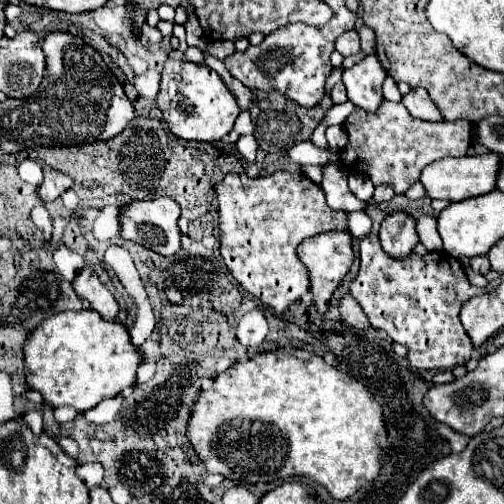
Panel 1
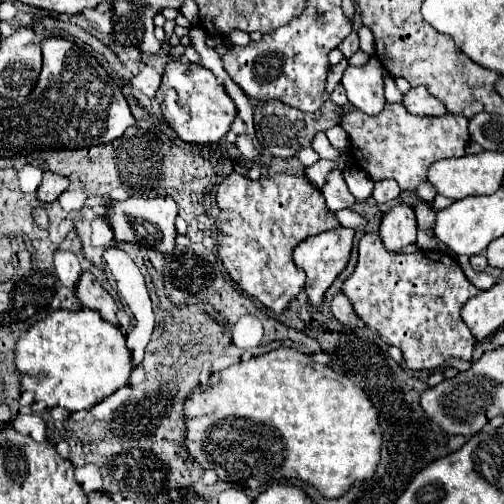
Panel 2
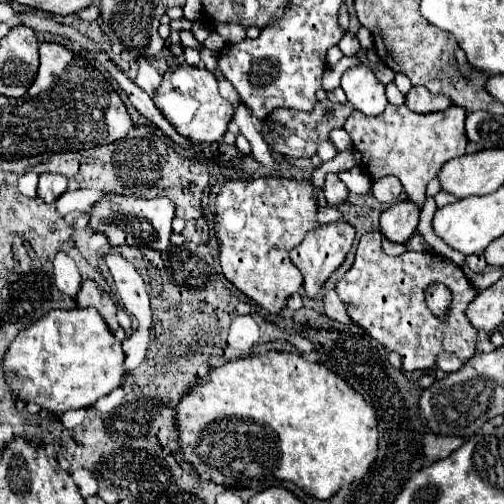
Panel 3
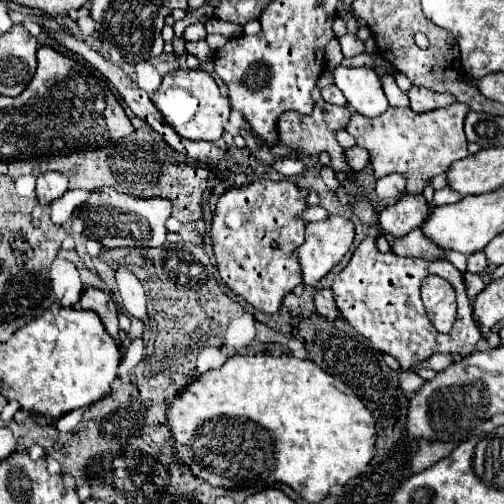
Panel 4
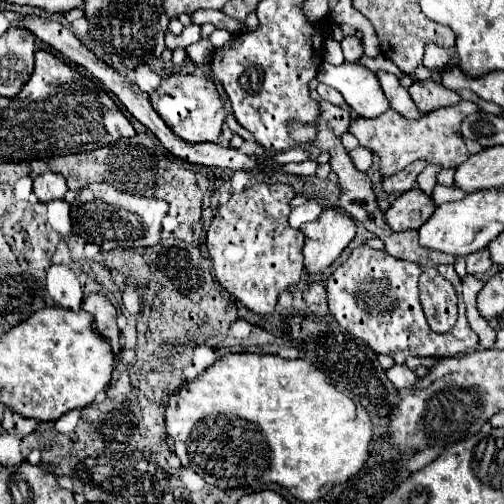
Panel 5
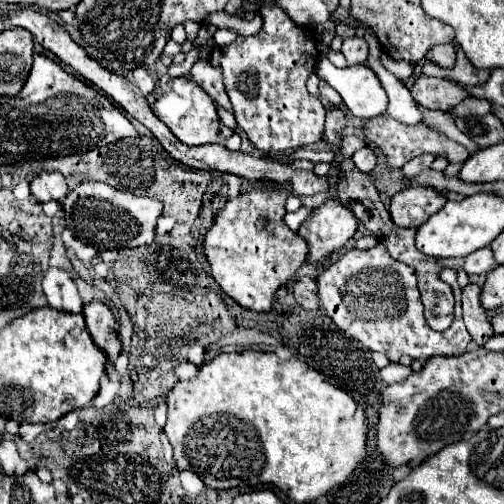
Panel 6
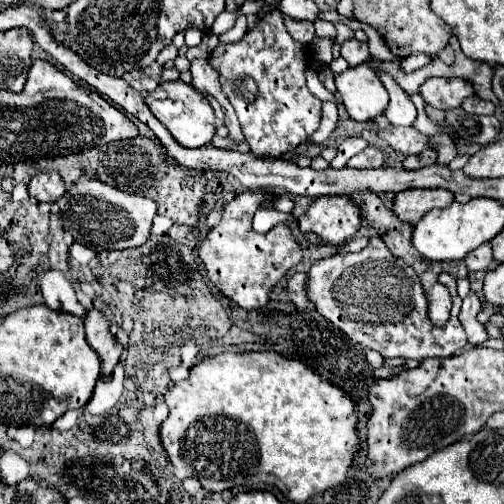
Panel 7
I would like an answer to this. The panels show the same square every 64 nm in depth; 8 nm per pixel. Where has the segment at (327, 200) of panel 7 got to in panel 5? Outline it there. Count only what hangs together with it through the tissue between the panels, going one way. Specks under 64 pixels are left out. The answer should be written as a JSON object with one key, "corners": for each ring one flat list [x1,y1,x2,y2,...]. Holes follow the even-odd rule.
{"corners":[[326,208,326,210,322,210,322,214,314,222,302,224,300,230,306,236,304,266,306,266,308,274,312,276,312,274,324,272,342,254,342,250,350,244,350,240,356,234,356,222,344,210,340,210,340,208]]}

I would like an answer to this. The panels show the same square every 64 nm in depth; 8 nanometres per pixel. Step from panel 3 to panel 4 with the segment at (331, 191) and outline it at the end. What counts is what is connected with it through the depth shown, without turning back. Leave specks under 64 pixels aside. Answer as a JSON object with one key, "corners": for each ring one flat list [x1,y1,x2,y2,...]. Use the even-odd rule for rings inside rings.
{"corners":[[322,166,322,168,320,168,320,178,324,180,324,184,326,184,332,192,338,190,338,180,334,178,334,172,332,172,330,166]]}

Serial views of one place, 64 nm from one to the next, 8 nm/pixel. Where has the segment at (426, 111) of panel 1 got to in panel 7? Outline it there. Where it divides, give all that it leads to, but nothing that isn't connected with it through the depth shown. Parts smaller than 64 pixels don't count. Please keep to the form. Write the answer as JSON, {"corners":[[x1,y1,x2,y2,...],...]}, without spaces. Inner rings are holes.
{"corners":[[428,78,420,86,420,96,434,108,448,110,462,104,464,98,472,96,474,88,462,78]]}

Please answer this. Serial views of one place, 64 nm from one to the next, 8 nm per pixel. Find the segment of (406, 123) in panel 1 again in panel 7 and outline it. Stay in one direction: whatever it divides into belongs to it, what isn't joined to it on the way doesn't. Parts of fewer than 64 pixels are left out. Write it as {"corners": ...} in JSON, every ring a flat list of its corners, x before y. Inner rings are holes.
{"corners":[[470,96,468,100,464,100,462,108,468,110,470,114,484,114,484,110,490,110,490,114,494,114,494,102,482,100,480,96],[386,126,380,130,380,136,386,140,390,148,404,156,420,154,422,150,428,148,428,136,420,134,416,128,398,128,398,126]]}

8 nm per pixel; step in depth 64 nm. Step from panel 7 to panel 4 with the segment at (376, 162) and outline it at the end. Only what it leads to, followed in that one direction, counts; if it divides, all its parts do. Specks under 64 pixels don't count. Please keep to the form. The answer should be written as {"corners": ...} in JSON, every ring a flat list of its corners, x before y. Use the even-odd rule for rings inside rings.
{"corners":[[360,146,350,148,346,154,348,154,348,164,350,164,350,168,352,168,354,172,364,170,364,168,368,166,368,162,370,162,368,150,364,150,364,148,360,148]]}

